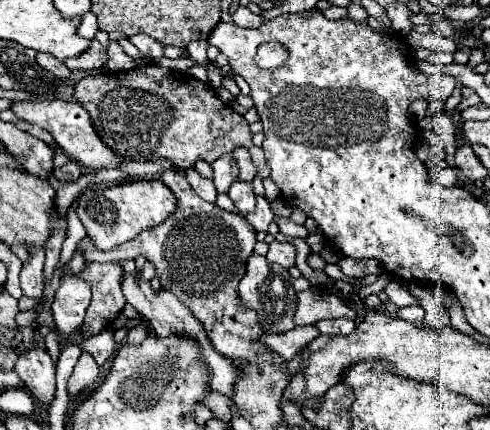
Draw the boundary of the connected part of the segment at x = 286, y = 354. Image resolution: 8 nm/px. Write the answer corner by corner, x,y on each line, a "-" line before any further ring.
309,325
309,327
293,327
287,333
263,335
263,341
273,353
281,355
285,361
291,361
315,337
319,337
319,329
315,325

